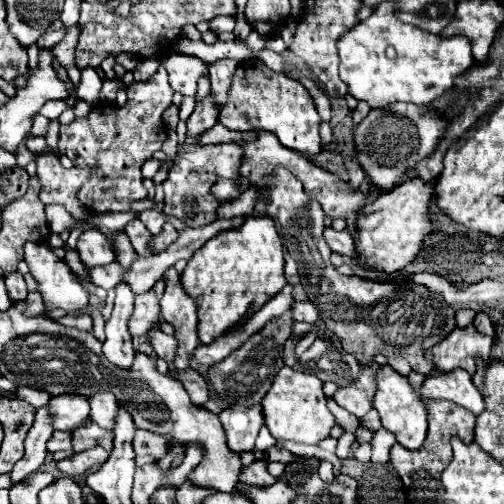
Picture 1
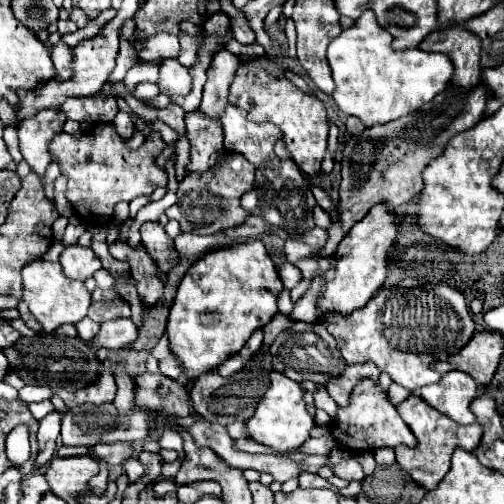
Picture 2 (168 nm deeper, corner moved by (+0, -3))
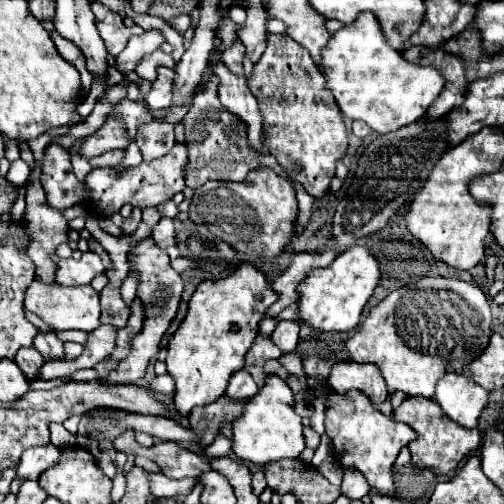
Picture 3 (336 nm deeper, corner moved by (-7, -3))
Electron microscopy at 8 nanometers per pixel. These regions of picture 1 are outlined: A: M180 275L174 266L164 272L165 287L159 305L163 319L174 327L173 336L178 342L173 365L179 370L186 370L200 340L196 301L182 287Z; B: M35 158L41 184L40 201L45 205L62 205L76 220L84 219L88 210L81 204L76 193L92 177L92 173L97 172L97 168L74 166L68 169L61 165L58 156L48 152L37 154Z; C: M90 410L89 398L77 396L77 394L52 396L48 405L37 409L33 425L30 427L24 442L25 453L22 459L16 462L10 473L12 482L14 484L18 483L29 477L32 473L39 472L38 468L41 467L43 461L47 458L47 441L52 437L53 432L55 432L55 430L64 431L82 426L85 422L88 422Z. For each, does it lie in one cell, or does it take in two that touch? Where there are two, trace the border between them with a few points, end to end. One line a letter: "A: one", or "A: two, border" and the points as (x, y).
A: one
B: one
C: two, border (49, 404), (48, 413), (52, 417), (52, 426), (55, 429)

